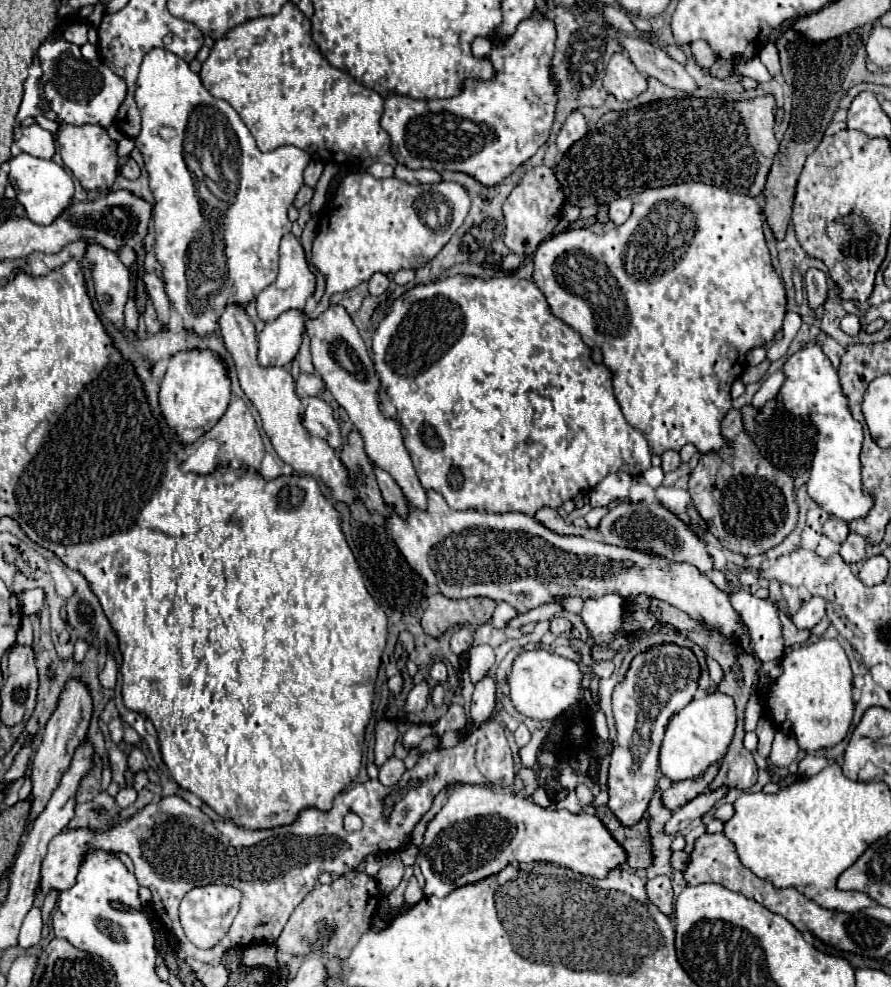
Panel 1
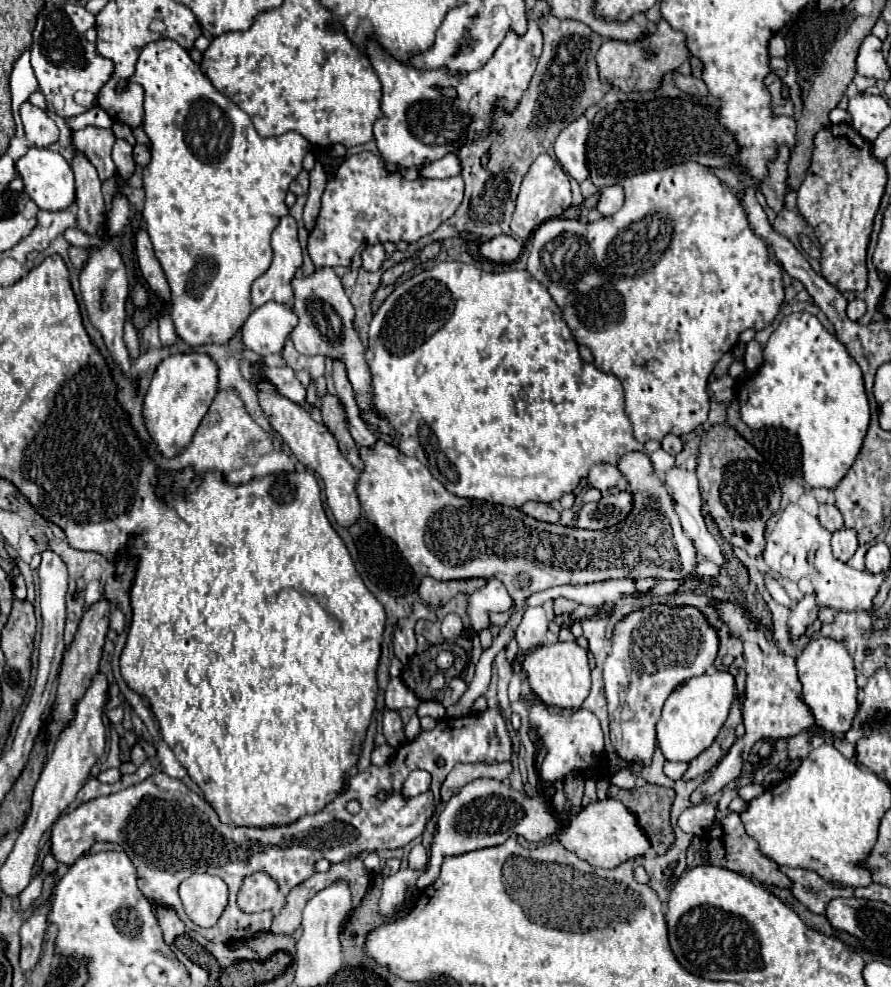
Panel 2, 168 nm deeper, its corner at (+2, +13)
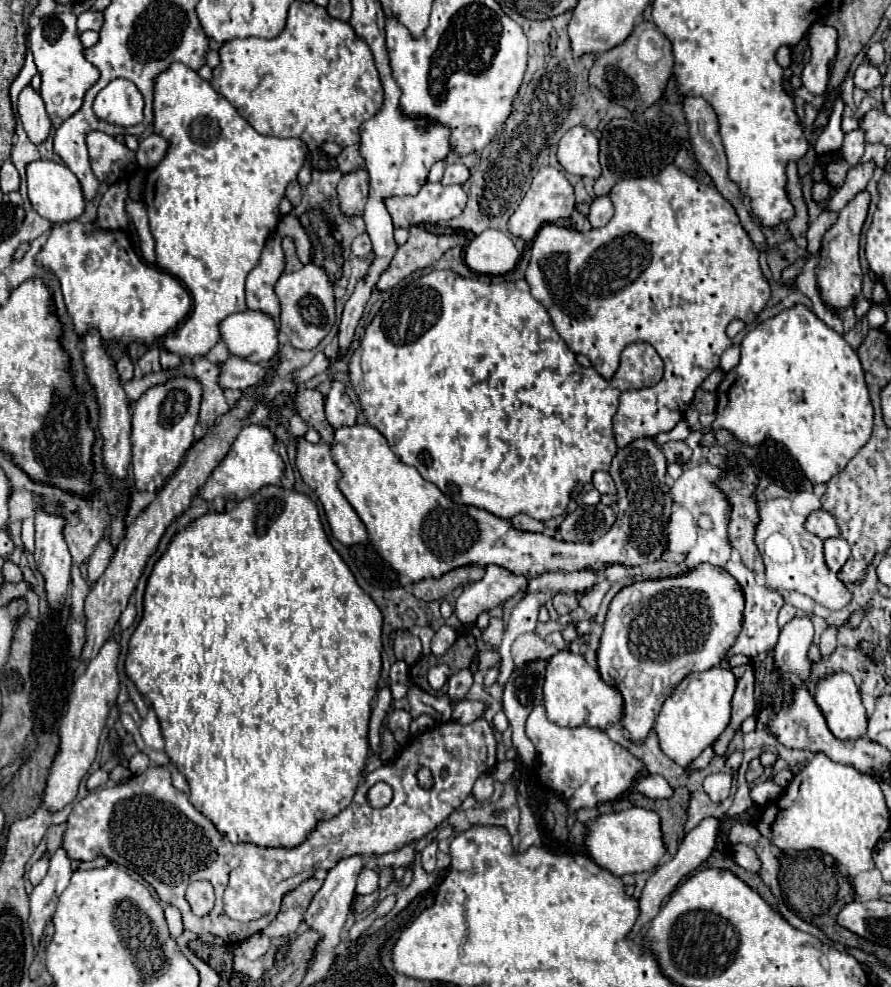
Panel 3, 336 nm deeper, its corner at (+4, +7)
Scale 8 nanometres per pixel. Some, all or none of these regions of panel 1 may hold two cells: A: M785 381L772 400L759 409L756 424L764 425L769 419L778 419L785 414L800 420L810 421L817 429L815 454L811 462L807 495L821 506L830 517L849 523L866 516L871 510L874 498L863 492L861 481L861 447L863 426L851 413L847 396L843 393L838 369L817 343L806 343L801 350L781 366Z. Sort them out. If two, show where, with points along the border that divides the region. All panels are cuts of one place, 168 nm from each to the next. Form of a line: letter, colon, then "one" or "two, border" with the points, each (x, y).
A: one

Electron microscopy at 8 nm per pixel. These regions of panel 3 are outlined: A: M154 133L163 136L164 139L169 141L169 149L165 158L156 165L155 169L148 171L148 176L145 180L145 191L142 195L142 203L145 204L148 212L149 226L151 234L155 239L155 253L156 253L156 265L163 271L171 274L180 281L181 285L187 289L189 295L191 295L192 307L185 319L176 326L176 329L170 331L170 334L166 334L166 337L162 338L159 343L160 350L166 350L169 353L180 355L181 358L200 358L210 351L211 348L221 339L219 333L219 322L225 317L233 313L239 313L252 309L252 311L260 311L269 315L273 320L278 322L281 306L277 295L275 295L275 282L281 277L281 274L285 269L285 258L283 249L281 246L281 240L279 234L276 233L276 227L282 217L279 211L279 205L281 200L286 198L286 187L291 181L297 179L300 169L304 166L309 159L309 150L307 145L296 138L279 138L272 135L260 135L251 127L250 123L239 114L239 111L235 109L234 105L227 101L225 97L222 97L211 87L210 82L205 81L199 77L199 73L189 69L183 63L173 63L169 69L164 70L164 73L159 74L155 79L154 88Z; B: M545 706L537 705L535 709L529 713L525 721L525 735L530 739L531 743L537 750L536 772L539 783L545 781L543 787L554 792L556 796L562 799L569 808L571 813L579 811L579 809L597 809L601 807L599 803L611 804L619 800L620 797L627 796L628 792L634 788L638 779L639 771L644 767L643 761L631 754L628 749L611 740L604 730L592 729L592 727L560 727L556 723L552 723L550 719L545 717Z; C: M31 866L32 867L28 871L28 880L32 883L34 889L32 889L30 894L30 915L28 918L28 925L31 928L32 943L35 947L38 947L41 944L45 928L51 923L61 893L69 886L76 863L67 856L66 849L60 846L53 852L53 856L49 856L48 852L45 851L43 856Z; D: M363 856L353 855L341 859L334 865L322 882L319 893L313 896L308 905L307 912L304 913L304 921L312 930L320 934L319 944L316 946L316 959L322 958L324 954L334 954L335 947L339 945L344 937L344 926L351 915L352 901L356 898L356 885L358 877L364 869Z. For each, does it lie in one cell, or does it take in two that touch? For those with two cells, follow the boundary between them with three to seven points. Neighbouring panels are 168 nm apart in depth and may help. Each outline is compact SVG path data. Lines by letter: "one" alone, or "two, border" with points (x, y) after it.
A: two, border (275, 232), (266, 239), (257, 263), (245, 278), (244, 296), (245, 304), (248, 307)
B: one
C: two, border (50, 856), (46, 873), (36, 887)
D: one

